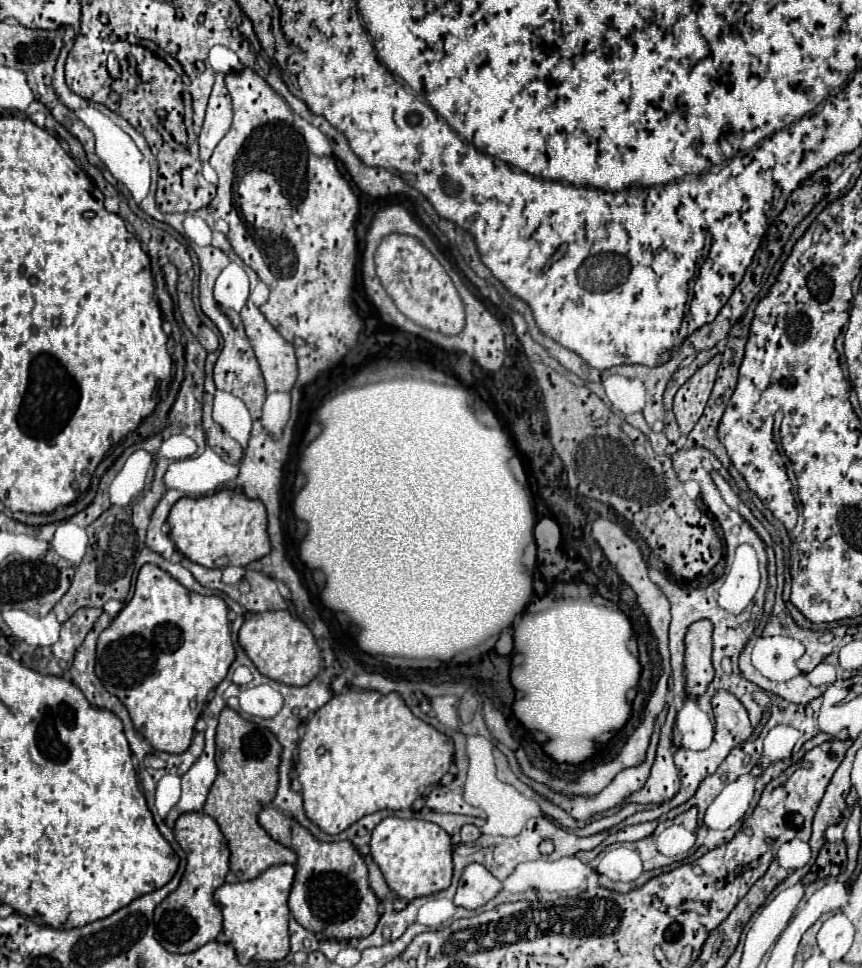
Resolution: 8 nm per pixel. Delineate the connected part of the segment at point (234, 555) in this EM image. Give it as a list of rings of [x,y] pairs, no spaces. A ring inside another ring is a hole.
[[[222,489],[216,495],[190,499],[182,497],[174,503],[168,515],[170,537],[180,553],[184,553],[190,561],[204,565],[208,569],[240,565],[246,567],[252,561],[258,561],[270,553],[270,539],[268,539],[268,519],[266,507],[262,501],[248,499],[244,495],[236,495],[230,489]]]

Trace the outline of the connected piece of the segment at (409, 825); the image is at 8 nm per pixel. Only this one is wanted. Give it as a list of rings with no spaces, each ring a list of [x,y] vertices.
[[[386,817],[372,831],[370,849],[374,861],[384,873],[386,883],[402,899],[412,901],[416,897],[432,895],[450,887],[452,871],[454,871],[452,839],[440,825],[420,819]]]

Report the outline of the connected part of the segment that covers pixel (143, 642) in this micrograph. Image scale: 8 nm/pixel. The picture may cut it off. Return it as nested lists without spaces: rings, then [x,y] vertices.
[[[144,565],[144,567],[140,569],[140,573],[138,573],[136,591],[134,591],[132,601],[128,601],[128,603],[124,605],[124,609],[118,613],[118,617],[116,617],[116,619],[112,619],[112,623],[110,623],[110,625],[108,625],[108,627],[100,633],[100,637],[98,637],[96,673],[98,673],[100,681],[102,681],[102,685],[106,687],[106,691],[108,691],[108,693],[112,693],[112,695],[116,695],[116,697],[124,703],[124,707],[128,709],[128,713],[130,713],[130,717],[132,717],[132,723],[134,723],[136,731],[140,731],[140,733],[146,737],[146,741],[148,741],[148,743],[150,743],[156,751],[166,751],[166,753],[184,753],[184,751],[190,747],[190,743],[192,743],[192,737],[194,737],[194,733],[196,733],[194,725],[196,725],[196,721],[198,721],[198,717],[200,717],[202,709],[206,707],[208,693],[210,693],[210,691],[214,691],[214,689],[222,683],[222,679],[226,677],[226,673],[228,673],[230,665],[234,663],[234,659],[236,659],[236,651],[234,651],[232,637],[230,637],[228,605],[224,603],[224,599],[222,599],[222,597],[218,597],[218,595],[210,595],[210,597],[208,597],[208,595],[194,593],[194,591],[186,589],[184,585],[180,585],[180,583],[178,583],[178,581],[176,581],[170,573],[162,571],[160,567],[156,567],[156,565]]]

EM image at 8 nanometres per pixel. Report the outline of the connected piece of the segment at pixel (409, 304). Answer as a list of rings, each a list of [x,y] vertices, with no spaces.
[[[390,233],[386,235],[376,249],[376,273],[386,289],[386,293],[394,299],[396,307],[414,323],[434,329],[446,335],[454,335],[462,331],[464,325],[464,305],[454,289],[444,267],[438,259],[412,235]]]

